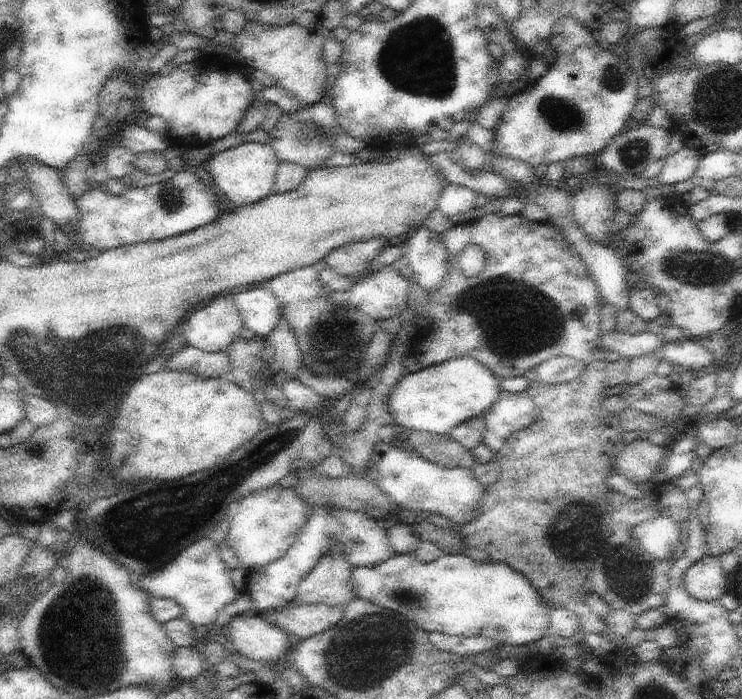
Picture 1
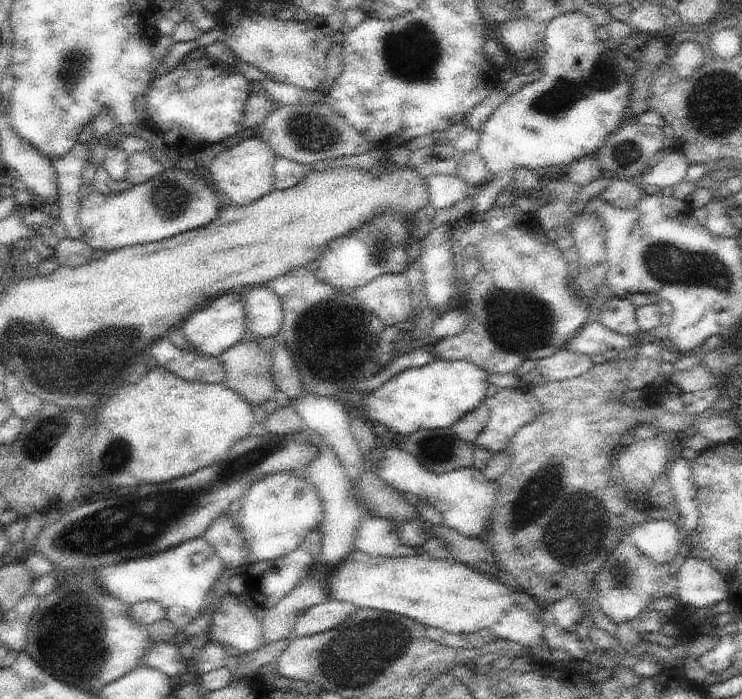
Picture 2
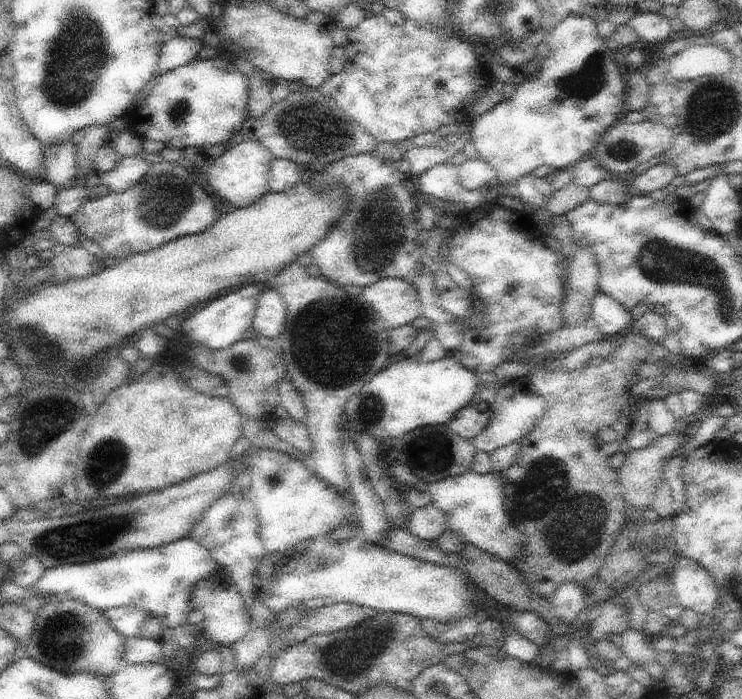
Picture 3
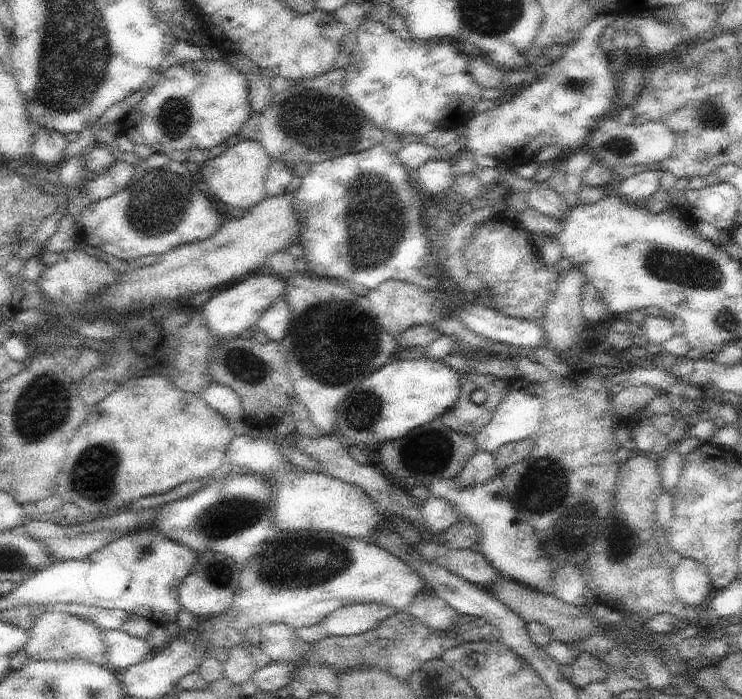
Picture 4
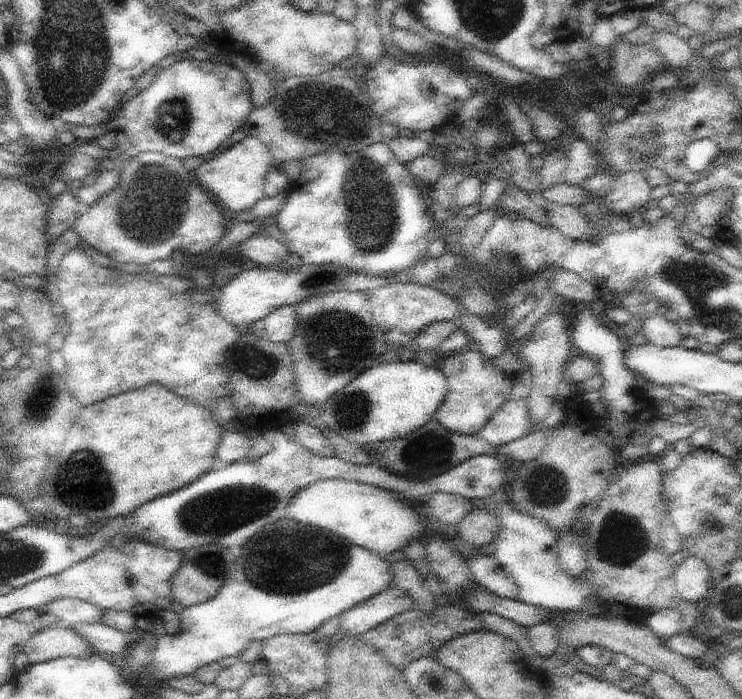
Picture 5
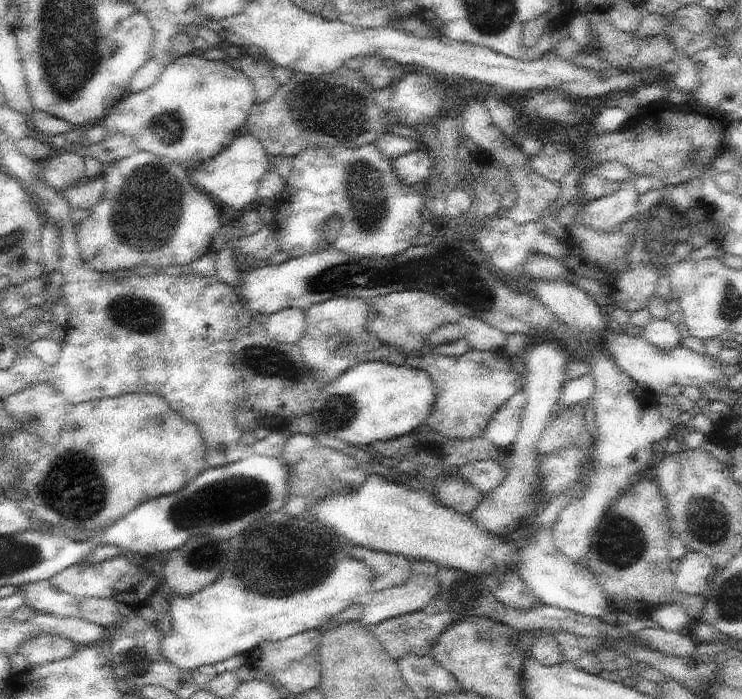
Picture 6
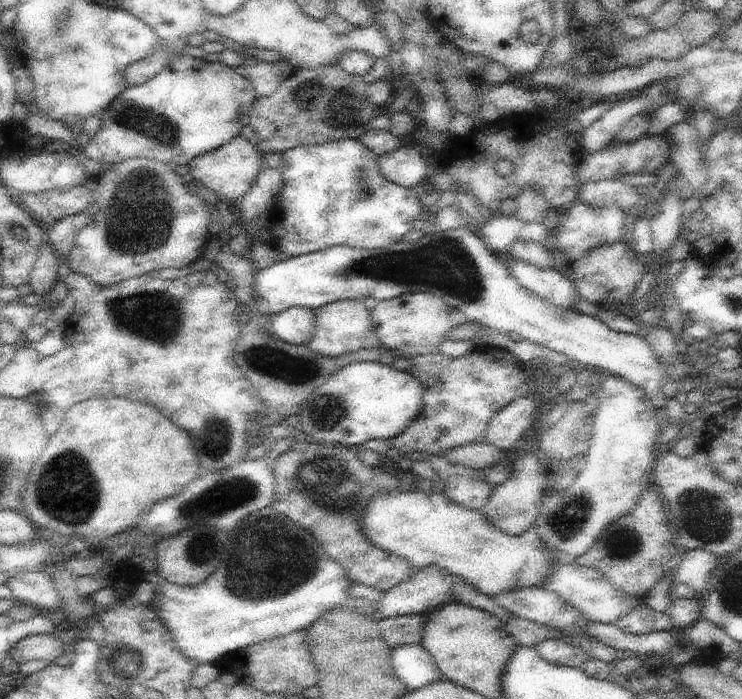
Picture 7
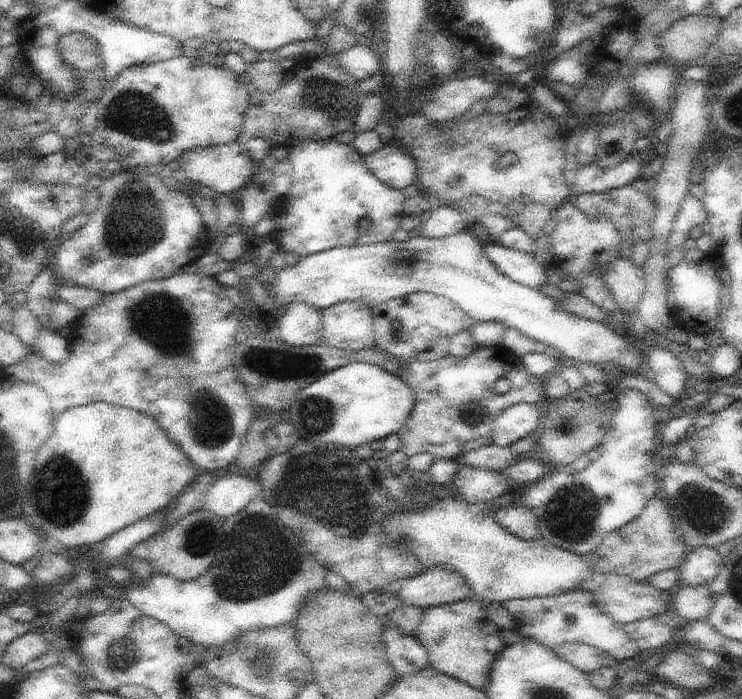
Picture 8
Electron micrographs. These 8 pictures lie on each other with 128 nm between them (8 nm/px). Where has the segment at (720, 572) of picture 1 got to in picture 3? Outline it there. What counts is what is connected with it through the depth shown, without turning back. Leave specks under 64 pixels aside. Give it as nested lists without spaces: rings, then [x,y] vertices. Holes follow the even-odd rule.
[[[680,557],[672,568],[673,587],[685,609],[700,614],[717,612],[722,596],[712,575],[701,564],[688,557]]]

